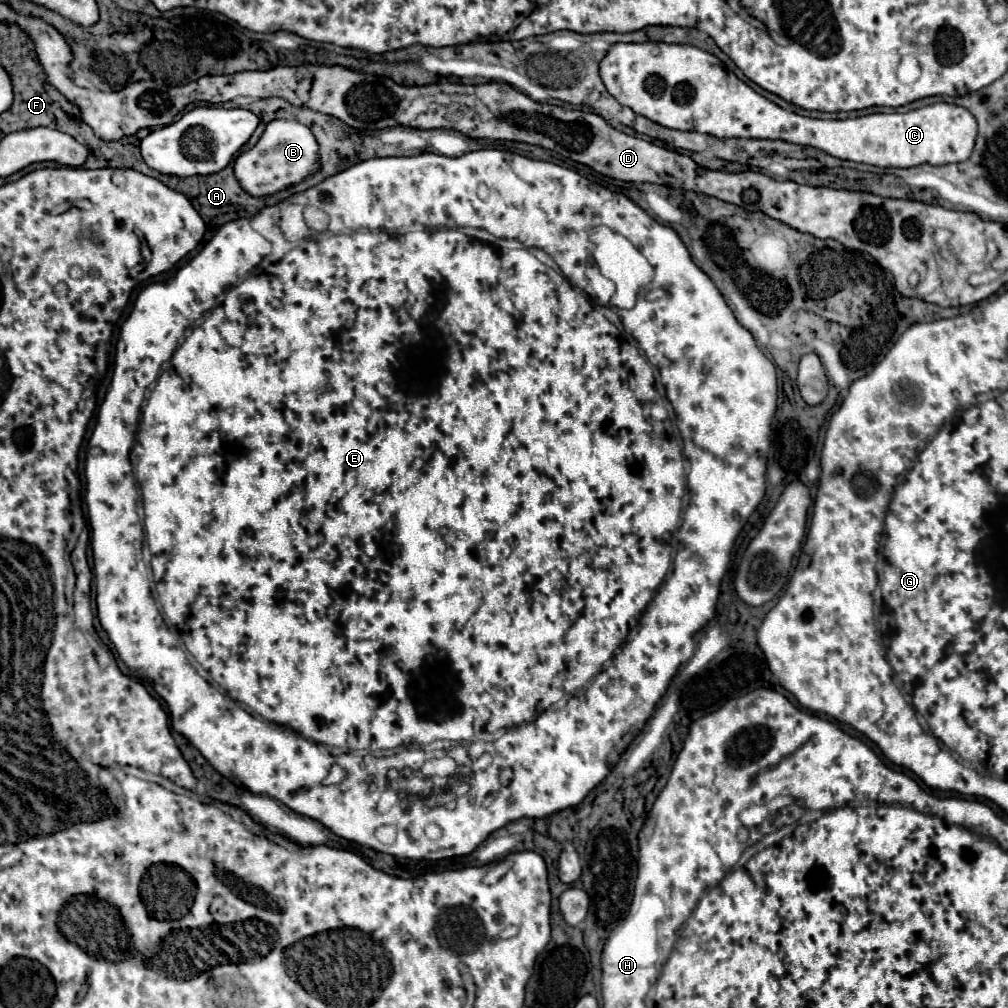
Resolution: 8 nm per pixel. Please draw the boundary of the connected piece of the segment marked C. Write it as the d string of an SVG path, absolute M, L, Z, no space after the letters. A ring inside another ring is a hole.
M613 44L609 54L599 64L601 80L607 92L623 106L629 106L635 114L641 114L665 128L673 130L697 130L717 138L771 138L785 140L801 146L813 146L839 160L863 162L879 168L911 168L919 164L945 166L949 162L969 160L977 136L977 122L973 114L955 104L931 104L905 114L869 114L849 120L815 120L783 110L765 96L757 94L751 86L739 80L733 72L727 72L719 58L713 54L681 44Z

